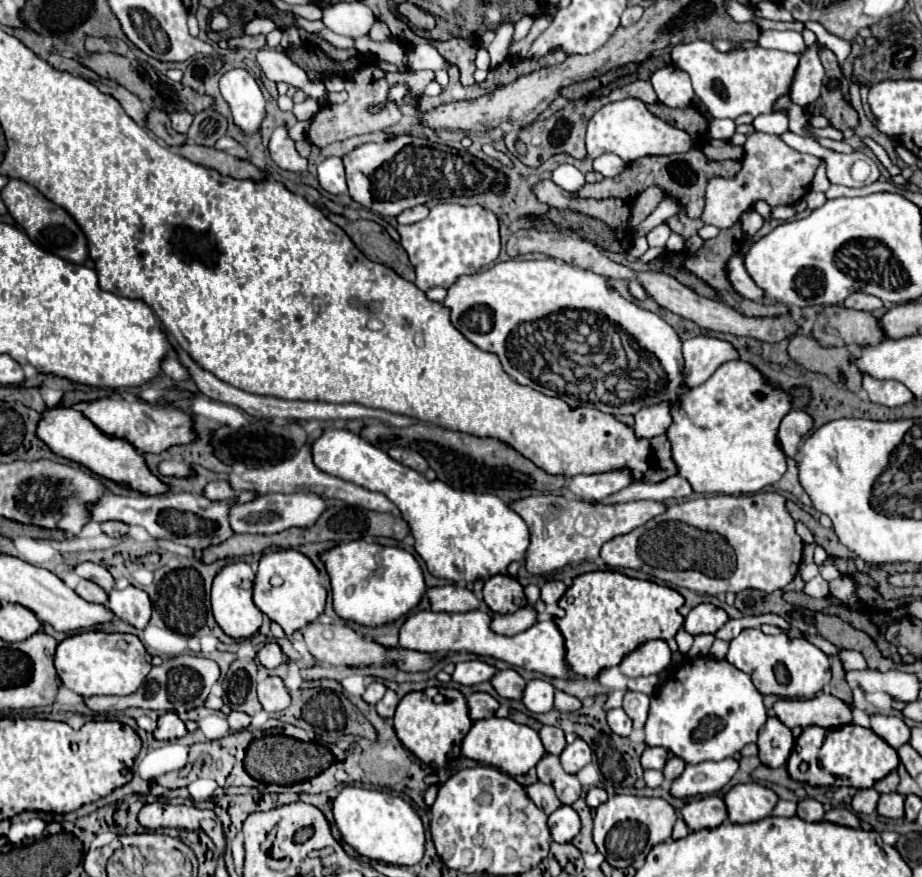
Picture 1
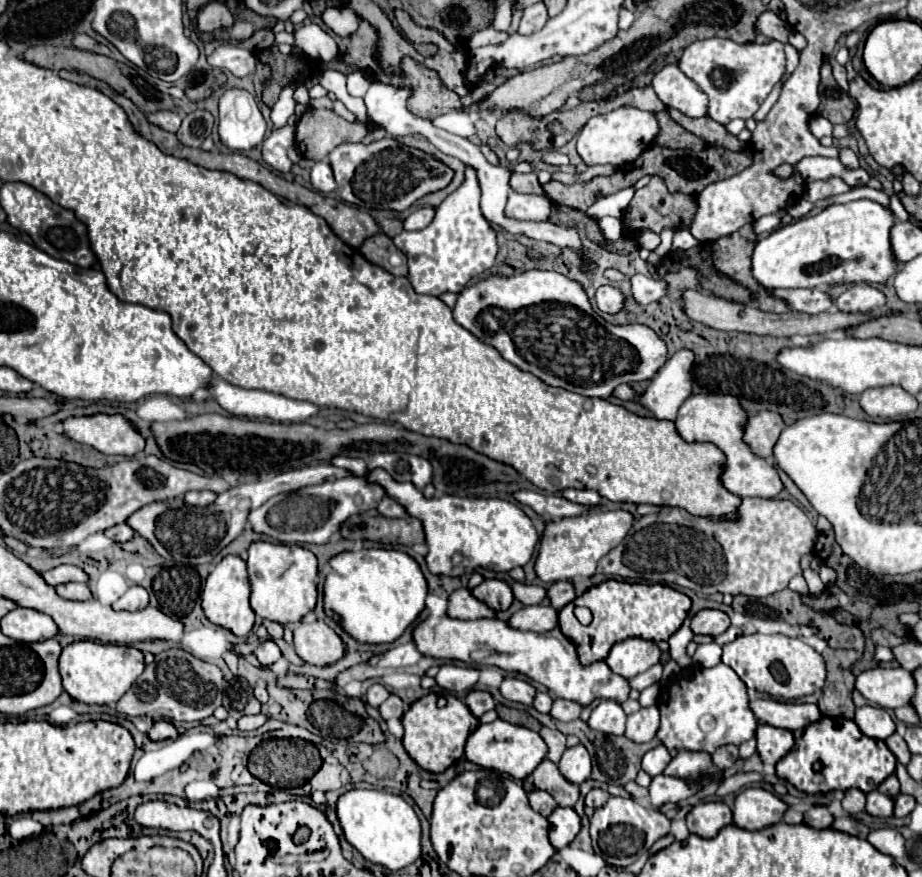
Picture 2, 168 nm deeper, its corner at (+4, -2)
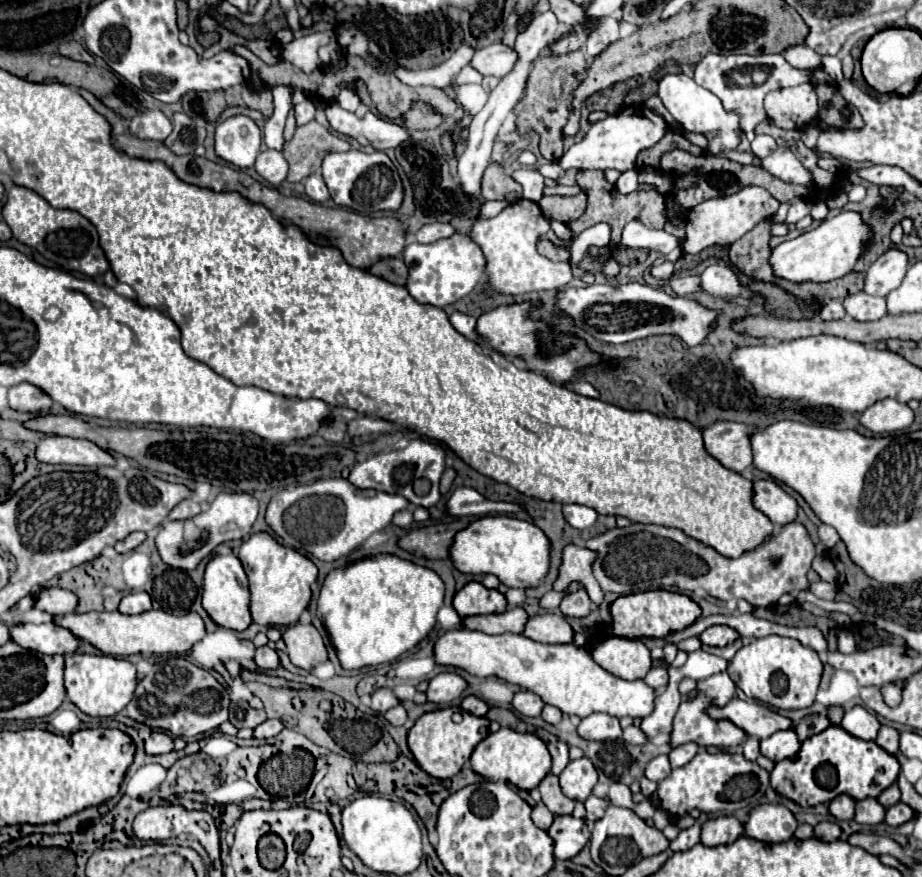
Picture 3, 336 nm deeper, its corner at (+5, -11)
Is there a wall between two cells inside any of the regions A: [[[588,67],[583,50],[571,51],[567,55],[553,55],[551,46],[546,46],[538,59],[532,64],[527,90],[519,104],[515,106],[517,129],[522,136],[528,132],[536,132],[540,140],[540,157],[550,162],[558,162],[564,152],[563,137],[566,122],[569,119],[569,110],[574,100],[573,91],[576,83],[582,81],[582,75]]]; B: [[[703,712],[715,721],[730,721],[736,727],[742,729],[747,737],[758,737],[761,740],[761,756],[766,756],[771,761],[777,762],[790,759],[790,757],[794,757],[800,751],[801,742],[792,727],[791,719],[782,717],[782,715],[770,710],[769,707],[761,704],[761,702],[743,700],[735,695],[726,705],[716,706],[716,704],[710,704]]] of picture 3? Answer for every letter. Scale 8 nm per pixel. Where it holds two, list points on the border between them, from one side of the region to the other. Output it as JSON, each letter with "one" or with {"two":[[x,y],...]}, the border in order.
{"A":"one","B":{"two":[[792,728],[777,730],[760,739]]}}

